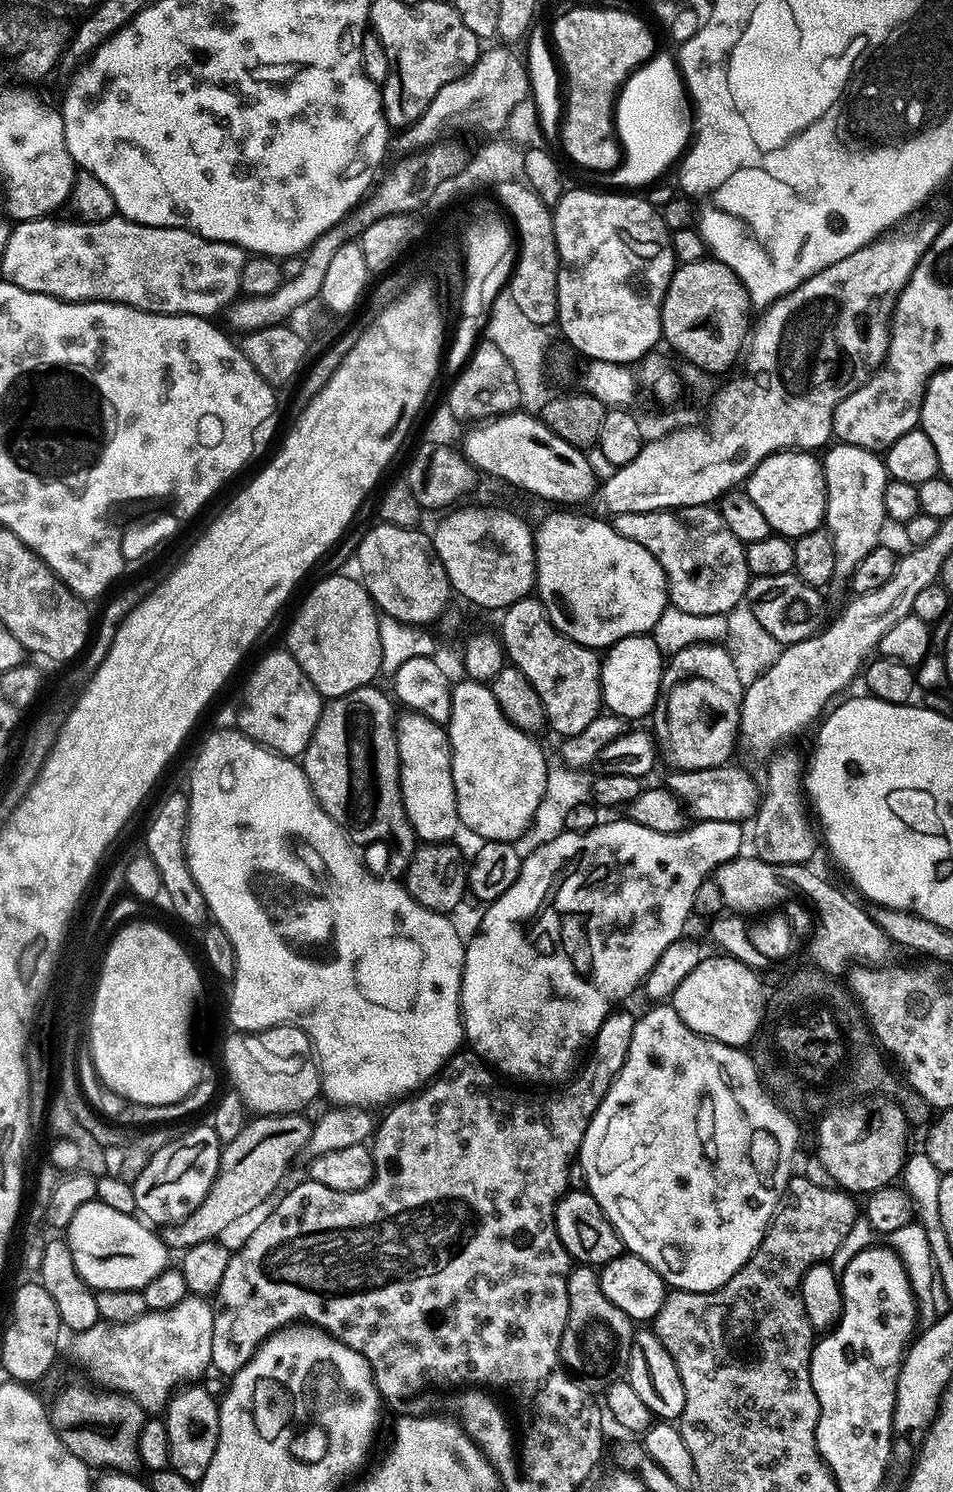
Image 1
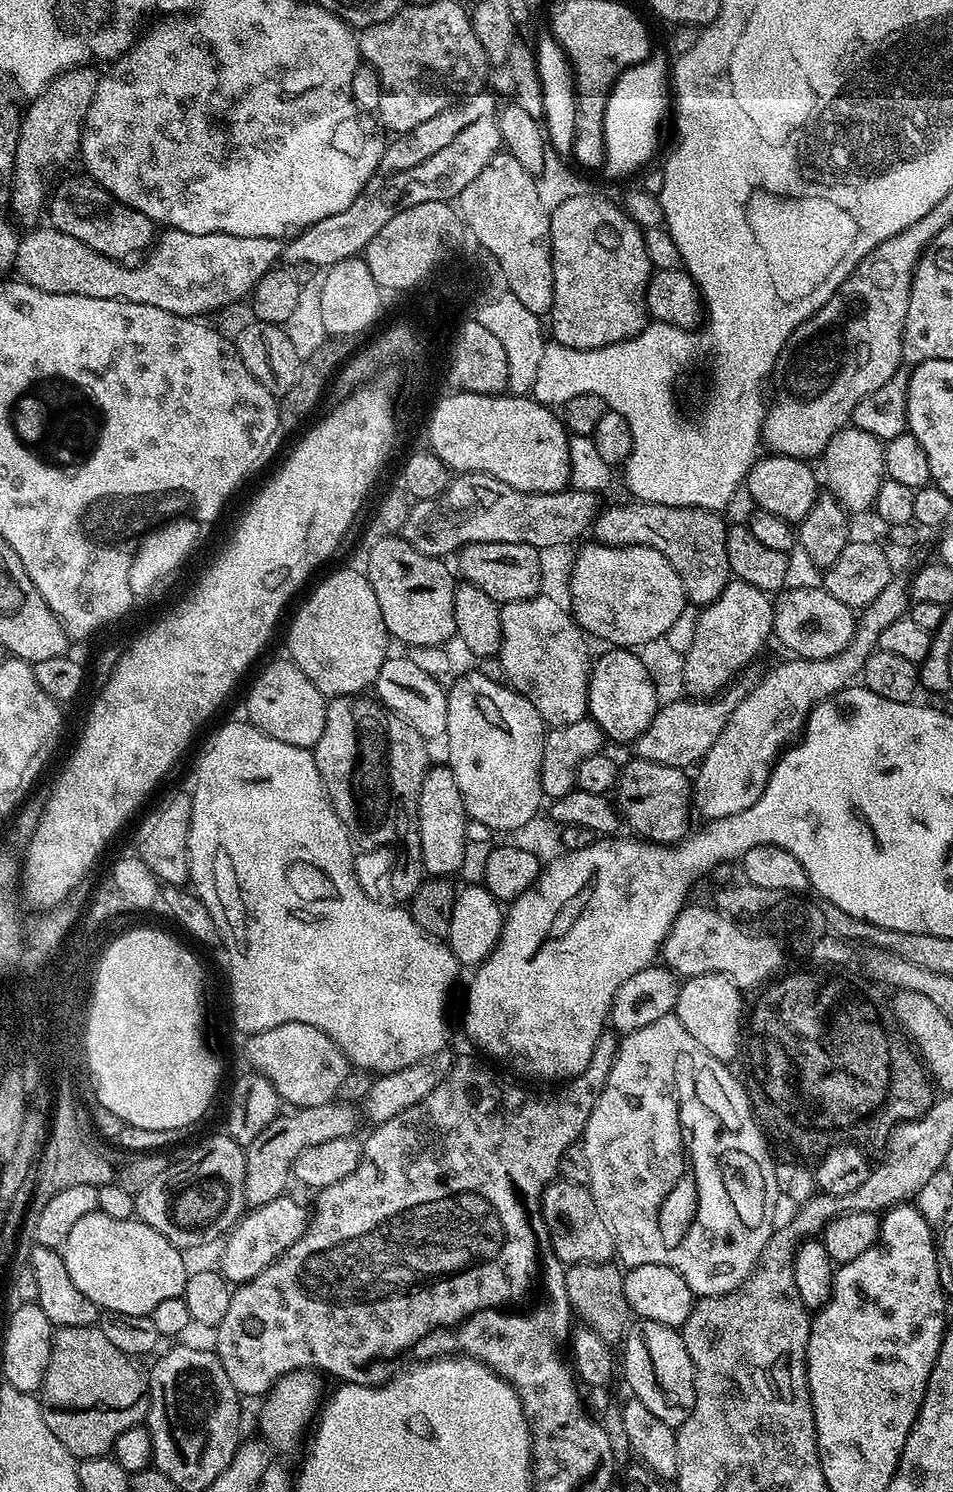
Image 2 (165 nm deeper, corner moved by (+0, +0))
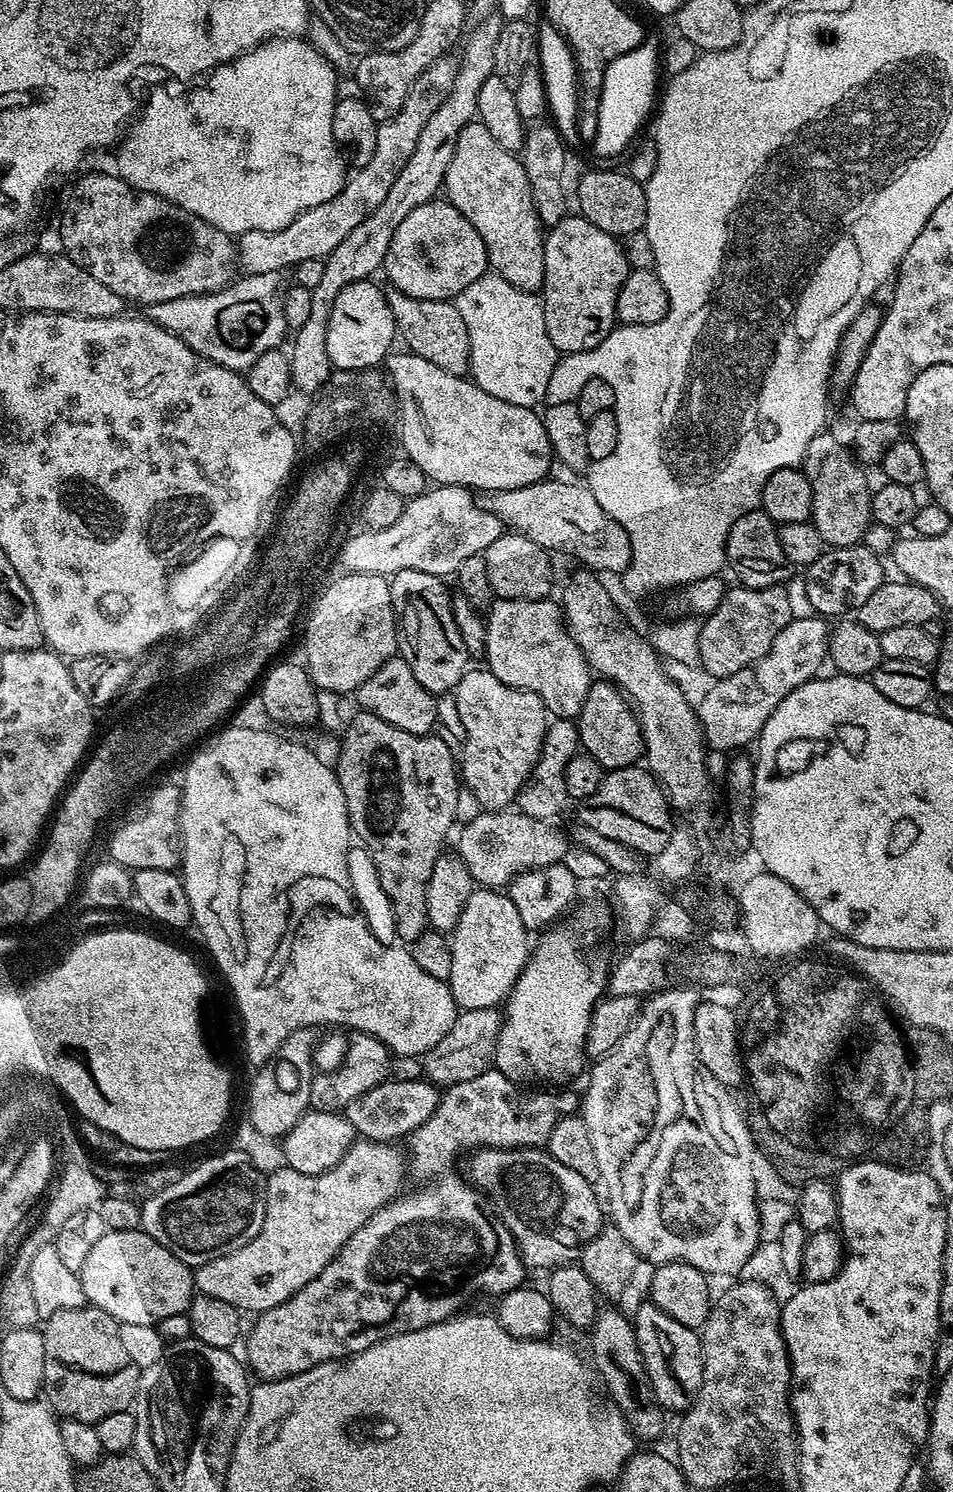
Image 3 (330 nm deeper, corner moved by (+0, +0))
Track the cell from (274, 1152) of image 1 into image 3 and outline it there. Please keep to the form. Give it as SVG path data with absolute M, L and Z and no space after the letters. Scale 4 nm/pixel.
M390 1078L359 1098L354 1098L346 1109L349 1122L359 1137L380 1143L391 1143L405 1139L414 1129L426 1122L437 1109L441 1093L437 1085L428 1080L395 1080Z

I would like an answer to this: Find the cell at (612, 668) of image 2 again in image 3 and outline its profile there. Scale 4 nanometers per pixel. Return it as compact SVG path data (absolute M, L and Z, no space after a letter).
M603 678L593 679L590 690L586 694L586 702L582 702L582 710L578 717L580 730L580 747L589 752L597 762L605 768L630 768L641 763L644 756L644 735L640 733L640 721L628 699L615 684Z

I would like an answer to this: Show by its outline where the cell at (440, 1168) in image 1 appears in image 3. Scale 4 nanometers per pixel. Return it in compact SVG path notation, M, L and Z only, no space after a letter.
M495 1070L478 1074L478 1078L470 1078L470 1082L458 1082L443 1089L437 1109L406 1137L407 1155L411 1163L412 1160L416 1163L421 1178L429 1180L429 1184L379 1208L347 1240L318 1278L306 1282L306 1286L286 1302L259 1313L253 1319L256 1321L249 1332L247 1329L243 1341L247 1367L255 1375L257 1372L264 1382L297 1376L322 1362L347 1360L366 1350L364 1344L360 1344L360 1336L368 1336L370 1346L390 1338L388 1324L396 1320L396 1312L400 1312L400 1308L404 1308L404 1300L412 1300L412 1296L428 1296L428 1292L432 1292L432 1296L456 1296L456 1292L464 1292L470 1302L475 1301L477 1297L472 1292L472 1280L476 1280L480 1272L488 1272L488 1268L492 1268L492 1260L496 1260L496 1252L504 1248L504 1244L492 1244L492 1236L500 1240L500 1236L511 1236L512 1232L500 1223L499 1215L494 1214L484 1193L472 1187L463 1175L456 1176L452 1167L460 1155L463 1157L477 1148L538 1148L547 1145L554 1126L558 1126L562 1118L573 1115L578 1108L577 1093L575 1096L564 1091L568 1090L521 1086Z

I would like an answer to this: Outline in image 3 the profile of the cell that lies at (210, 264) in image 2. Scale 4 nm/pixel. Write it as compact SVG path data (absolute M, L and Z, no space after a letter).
M449 54L438 58L414 82L406 102L402 102L402 110L394 114L394 118L383 121L377 130L377 142L373 156L365 165L357 167L353 176L347 177L343 190L334 194L330 202L322 202L322 206L314 206L294 218L290 226L273 232L250 230L238 238L238 264L248 274L266 274L267 272L284 272L295 269L298 262L307 260L323 260L330 255L334 246L363 222L370 218L378 205L386 198L390 186L394 186L394 178L398 178L402 166L414 154L414 146L418 146L418 134L422 134L422 126L434 118L434 110L442 106L450 86L454 86L454 78L458 78L459 59Z

